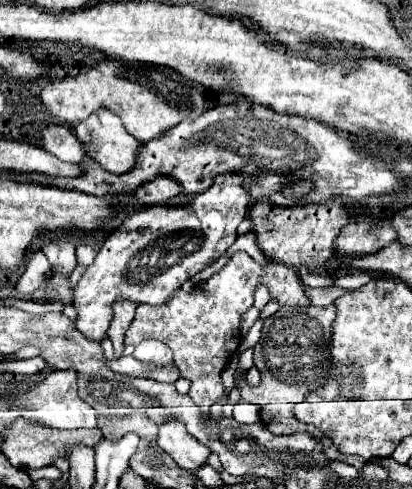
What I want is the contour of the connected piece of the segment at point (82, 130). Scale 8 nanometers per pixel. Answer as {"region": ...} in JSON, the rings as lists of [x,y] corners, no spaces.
{"region":[[[101,107],[101,111],[91,113],[85,121],[75,125],[75,135],[83,143],[83,149],[89,155],[93,155],[101,163],[101,167],[105,171],[109,171],[109,173],[125,173],[125,171],[129,171],[133,167],[135,151],[137,151],[139,143],[131,133],[127,133],[127,129],[123,127],[119,115],[115,115],[113,111],[107,111],[105,107]]]}

